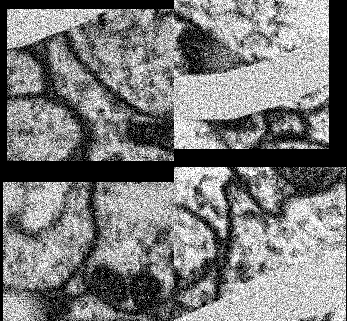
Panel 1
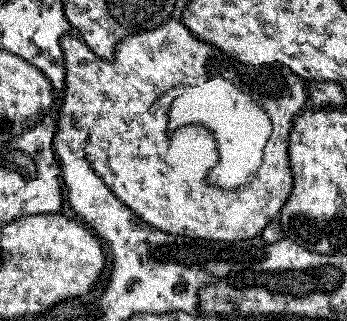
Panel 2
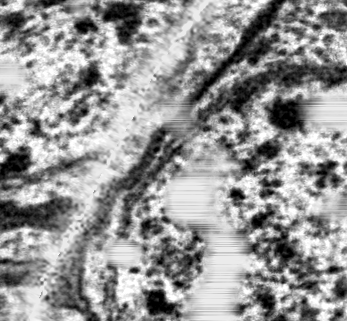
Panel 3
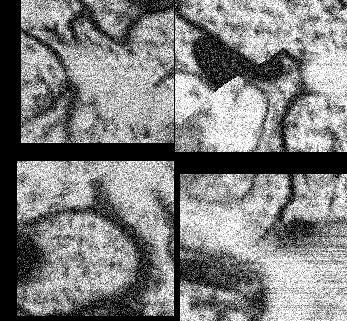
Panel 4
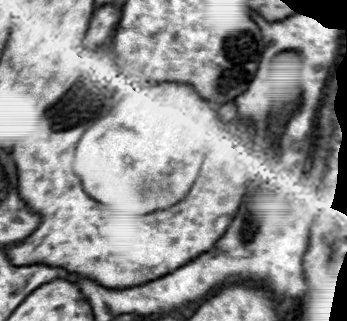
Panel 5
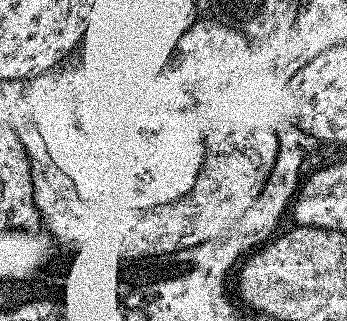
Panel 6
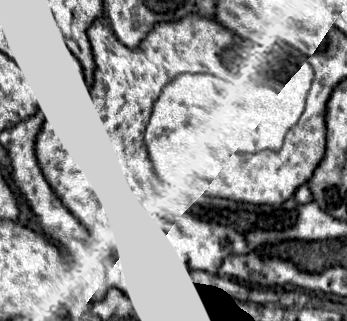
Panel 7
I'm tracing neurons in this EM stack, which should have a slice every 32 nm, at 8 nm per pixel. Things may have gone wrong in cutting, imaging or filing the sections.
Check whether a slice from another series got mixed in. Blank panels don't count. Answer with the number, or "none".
3

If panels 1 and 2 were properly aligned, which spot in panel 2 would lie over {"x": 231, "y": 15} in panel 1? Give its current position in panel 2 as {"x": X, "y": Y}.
{"x": 254, "y": 36}

